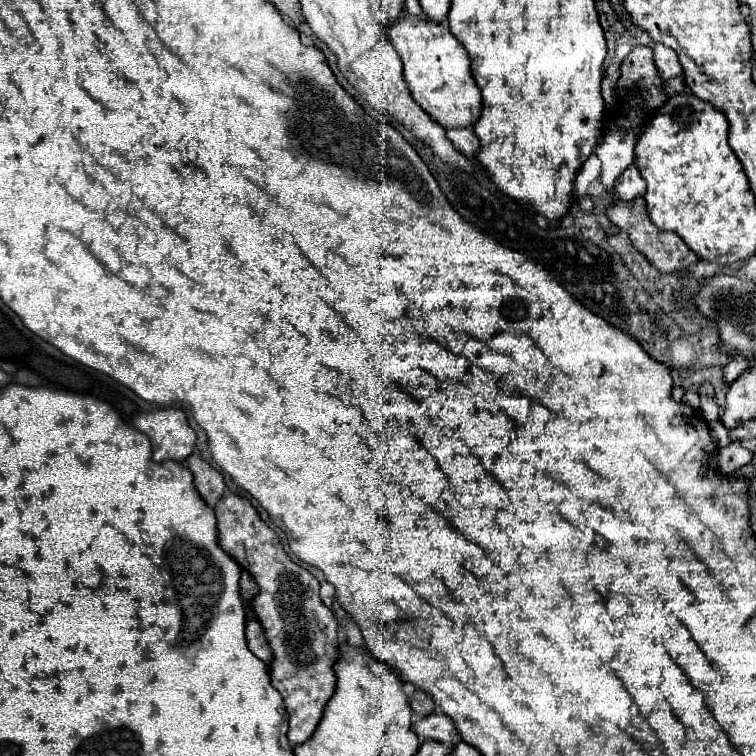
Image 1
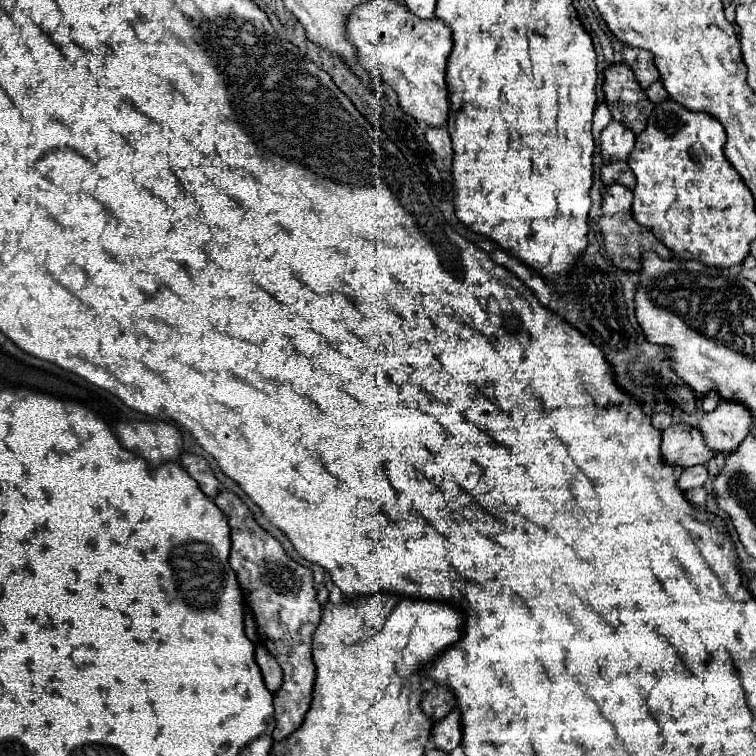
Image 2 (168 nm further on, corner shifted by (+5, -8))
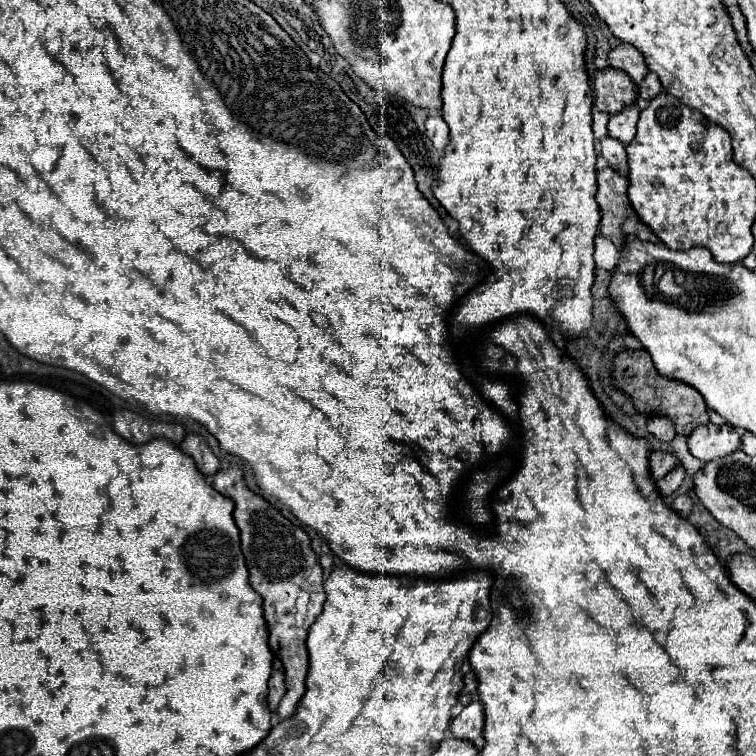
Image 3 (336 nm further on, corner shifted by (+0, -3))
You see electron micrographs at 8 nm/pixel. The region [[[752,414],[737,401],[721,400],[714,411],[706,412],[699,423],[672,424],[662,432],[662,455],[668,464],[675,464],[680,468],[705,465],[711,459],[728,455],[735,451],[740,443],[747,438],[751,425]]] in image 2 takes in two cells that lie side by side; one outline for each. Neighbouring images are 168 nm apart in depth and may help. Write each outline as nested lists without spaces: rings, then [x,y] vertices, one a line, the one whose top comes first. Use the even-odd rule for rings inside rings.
[[[721,400],[717,408],[706,412],[695,426],[703,433],[708,448],[725,456],[735,451],[747,438],[752,424],[752,414],[744,404]]]
[[[689,423],[672,424],[662,432],[662,455],[668,464],[680,468],[705,465],[711,459],[721,456],[713,448],[708,448],[700,429]]]

